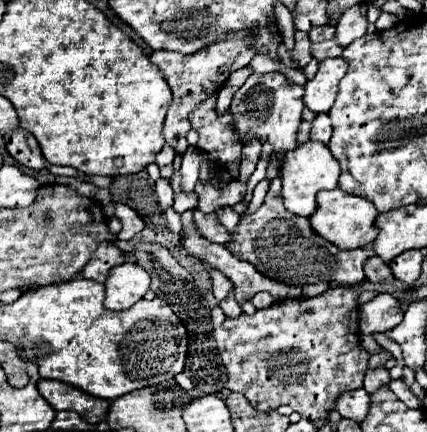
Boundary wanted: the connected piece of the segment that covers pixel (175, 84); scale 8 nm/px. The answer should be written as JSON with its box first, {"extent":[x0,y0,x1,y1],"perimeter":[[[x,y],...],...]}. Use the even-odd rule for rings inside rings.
{"extent":[149,25,257,155],"perimeter":[[[253,25],[253,27],[247,27],[243,31],[235,31],[235,33],[229,31],[229,37],[225,41],[213,43],[213,45],[193,53],[193,55],[181,55],[181,53],[171,53],[171,51],[153,51],[151,53],[151,57],[149,57],[151,65],[161,71],[163,79],[169,83],[171,93],[173,93],[173,101],[171,101],[171,107],[169,107],[169,113],[165,119],[163,135],[165,135],[165,141],[177,153],[183,155],[187,149],[185,135],[191,129],[189,119],[187,119],[191,109],[195,109],[199,103],[203,103],[203,99],[207,99],[207,95],[217,93],[233,71],[245,67],[253,59],[255,37],[257,37],[257,27]]]}

